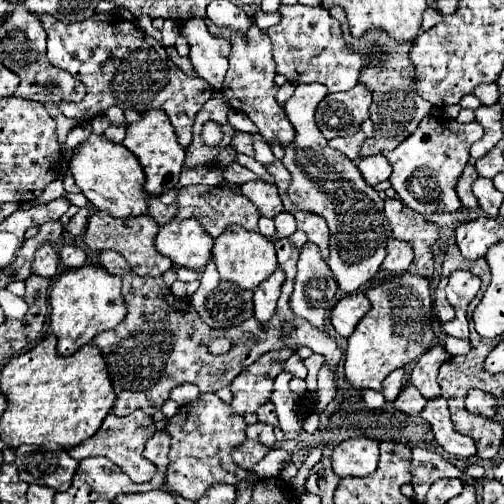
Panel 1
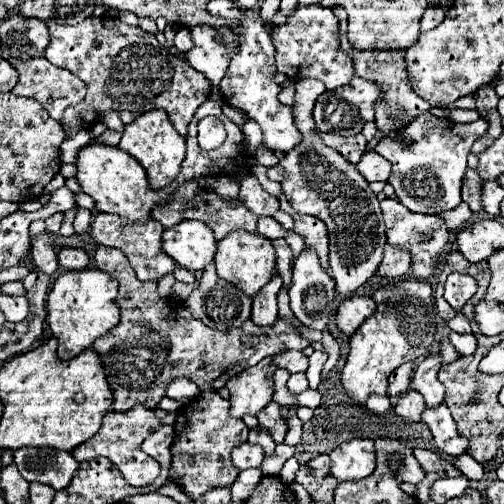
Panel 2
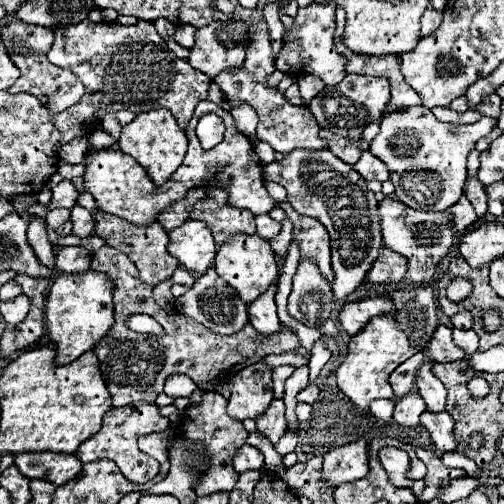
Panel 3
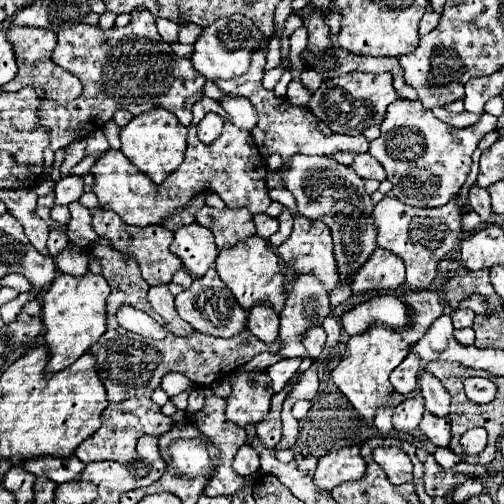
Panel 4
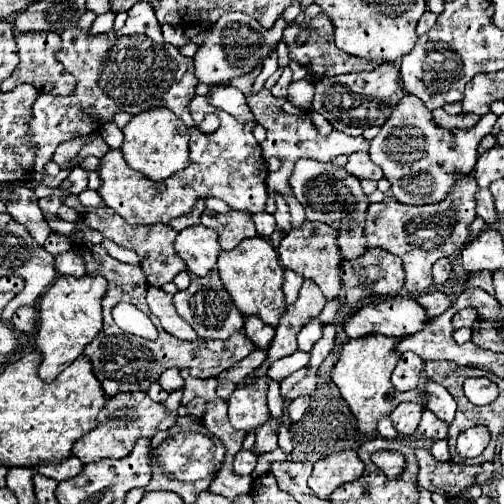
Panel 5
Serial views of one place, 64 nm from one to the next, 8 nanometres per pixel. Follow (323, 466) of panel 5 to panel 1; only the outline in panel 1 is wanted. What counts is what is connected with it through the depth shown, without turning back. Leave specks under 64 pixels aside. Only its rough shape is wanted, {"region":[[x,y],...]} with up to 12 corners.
{"region":[[350,438],[332,452],[340,478],[378,468],[378,442]]}

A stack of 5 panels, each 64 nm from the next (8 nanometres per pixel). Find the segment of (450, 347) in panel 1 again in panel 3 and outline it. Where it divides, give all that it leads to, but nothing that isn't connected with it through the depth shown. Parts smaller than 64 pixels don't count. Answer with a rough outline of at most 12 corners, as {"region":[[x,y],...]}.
{"region":[[454,330],[454,342],[466,352],[478,348],[474,330]]}

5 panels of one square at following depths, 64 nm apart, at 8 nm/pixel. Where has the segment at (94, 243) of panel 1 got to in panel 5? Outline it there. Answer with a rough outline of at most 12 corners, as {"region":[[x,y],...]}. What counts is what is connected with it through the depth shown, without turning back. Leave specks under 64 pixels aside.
{"region":[[94,208],[84,224],[134,250],[150,286],[186,270],[164,224],[130,226],[112,208]]}

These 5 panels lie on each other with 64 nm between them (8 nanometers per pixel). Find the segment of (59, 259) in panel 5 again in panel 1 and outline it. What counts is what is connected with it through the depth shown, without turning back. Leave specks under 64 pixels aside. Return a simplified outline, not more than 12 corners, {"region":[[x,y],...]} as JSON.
{"region":[[64,246],[60,260],[66,268],[86,264],[86,252],[78,246]]}

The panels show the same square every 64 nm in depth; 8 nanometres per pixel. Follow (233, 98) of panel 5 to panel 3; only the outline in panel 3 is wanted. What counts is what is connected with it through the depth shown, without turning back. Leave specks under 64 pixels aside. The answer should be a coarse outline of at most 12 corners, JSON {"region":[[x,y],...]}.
{"region":[[246,104],[232,106],[232,114],[240,132],[256,140],[256,112]]}

